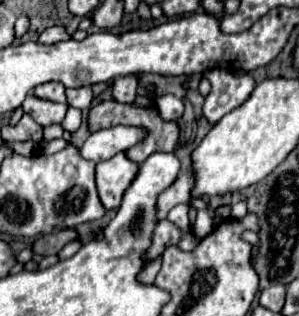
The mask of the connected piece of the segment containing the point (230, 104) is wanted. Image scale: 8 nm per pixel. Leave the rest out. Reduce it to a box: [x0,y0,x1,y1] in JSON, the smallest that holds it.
[204,69,254,125]

